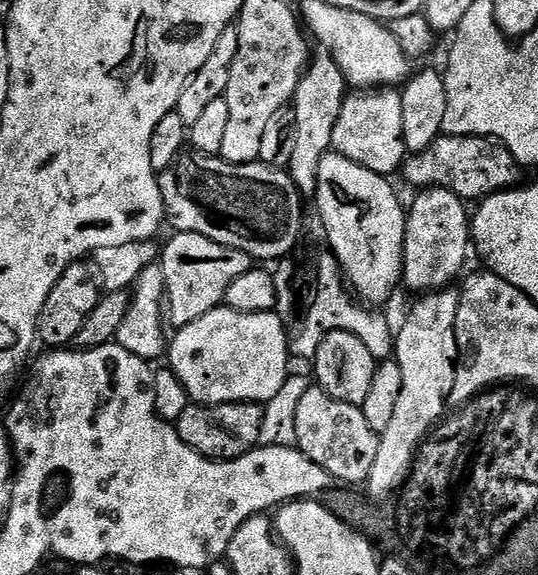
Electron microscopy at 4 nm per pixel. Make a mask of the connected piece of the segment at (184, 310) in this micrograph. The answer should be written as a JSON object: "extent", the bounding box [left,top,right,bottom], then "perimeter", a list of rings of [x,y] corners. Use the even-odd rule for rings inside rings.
{"extent":[160,231,252,328],"perimeter":[[[180,231],[171,234],[166,247],[160,251],[162,286],[164,288],[164,311],[171,328],[186,327],[192,321],[204,317],[204,313],[223,306],[226,290],[236,277],[244,277],[252,269],[248,253],[220,245],[200,233]]]}

